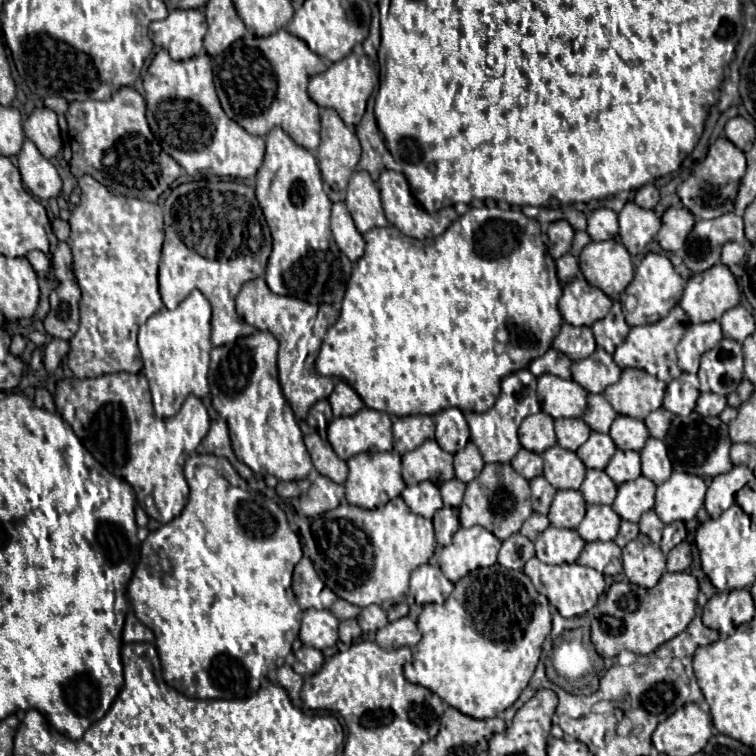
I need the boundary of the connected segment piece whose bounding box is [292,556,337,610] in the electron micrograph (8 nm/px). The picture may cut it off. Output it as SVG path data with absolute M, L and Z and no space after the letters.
M304 556L294 568L292 590L294 590L296 600L302 610L309 608L329 609L337 599L334 592L327 586L324 587L324 582L316 574L308 556Z

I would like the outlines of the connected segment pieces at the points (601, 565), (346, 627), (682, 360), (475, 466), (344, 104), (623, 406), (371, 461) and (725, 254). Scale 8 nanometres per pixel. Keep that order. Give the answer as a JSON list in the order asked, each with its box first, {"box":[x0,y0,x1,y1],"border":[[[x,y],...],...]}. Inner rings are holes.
[{"box":[578,542,622,576],"border":[[[590,542],[578,556],[582,566],[590,566],[606,576],[622,572],[622,552],[614,542]]]},{"box":[340,620,362,646],"border":[[[344,620],[344,622],[340,622],[340,640],[344,644],[350,646],[360,634],[362,634],[362,630],[360,630],[356,620]]]},{"box":[678,322,722,374],"border":[[[718,322],[712,324],[696,324],[686,328],[686,334],[682,342],[678,344],[678,368],[682,372],[696,374],[699,370],[700,356],[708,350],[714,348],[722,340],[722,330]]]},{"box":[454,442,484,482],"border":[[[468,442],[464,450],[454,454],[454,472],[456,472],[456,478],[462,482],[474,480],[480,474],[482,466],[484,466],[484,460],[472,442]]]},{"box":[308,52,376,128],"border":[[[352,52],[346,58],[342,58],[340,62],[332,64],[326,72],[310,78],[308,94],[318,106],[334,108],[338,112],[338,116],[344,120],[344,124],[348,124],[348,128],[354,128],[364,116],[366,102],[368,102],[374,86],[376,86],[376,68],[372,66],[370,58],[366,54],[358,56]]]},{"box":[604,368,666,420],"border":[[[626,368],[622,370],[620,380],[604,390],[604,398],[618,414],[644,420],[650,412],[662,406],[664,392],[666,382],[644,370]]]},{"box":[344,452,406,508],"border":[[[366,452],[352,456],[348,460],[348,478],[344,482],[346,488],[346,500],[360,508],[378,508],[384,506],[388,500],[400,496],[400,492],[406,488],[402,474],[400,474],[400,454],[396,452]]]},{"box":[722,242,746,266],"border":[[[728,242],[728,244],[724,244],[724,248],[722,248],[722,262],[724,262],[726,266],[740,264],[744,256],[746,256],[746,250],[744,250],[742,244],[738,244],[738,242]]]}]

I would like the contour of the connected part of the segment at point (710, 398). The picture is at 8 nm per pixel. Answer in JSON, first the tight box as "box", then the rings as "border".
{"box":[696,392,726,416],"border":[[[704,392],[696,400],[696,412],[702,416],[718,416],[726,408],[726,398],[714,392]]]}

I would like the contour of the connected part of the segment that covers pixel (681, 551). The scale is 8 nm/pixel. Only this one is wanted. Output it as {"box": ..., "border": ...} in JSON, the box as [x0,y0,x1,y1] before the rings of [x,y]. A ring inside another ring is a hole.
{"box":[666,540,692,572],"border":[[[684,540],[676,548],[670,550],[666,562],[667,571],[682,572],[690,566],[690,562],[692,562],[692,558],[690,558],[690,544]]]}

